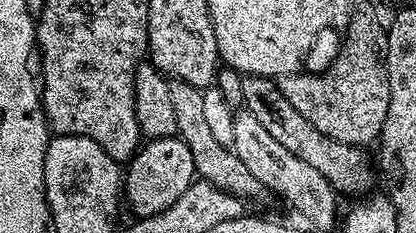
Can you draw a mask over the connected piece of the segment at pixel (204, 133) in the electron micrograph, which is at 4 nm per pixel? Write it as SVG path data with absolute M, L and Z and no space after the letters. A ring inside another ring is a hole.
M169 80L170 104L174 107L174 119L176 120L176 133L181 141L190 147L190 155L194 155L194 167L197 174L203 180L210 182L216 189L227 189L229 193L245 195L244 193L264 193L262 182L250 175L238 155L229 146L218 143L206 124L206 118L202 112L203 92L195 89L185 81Z

